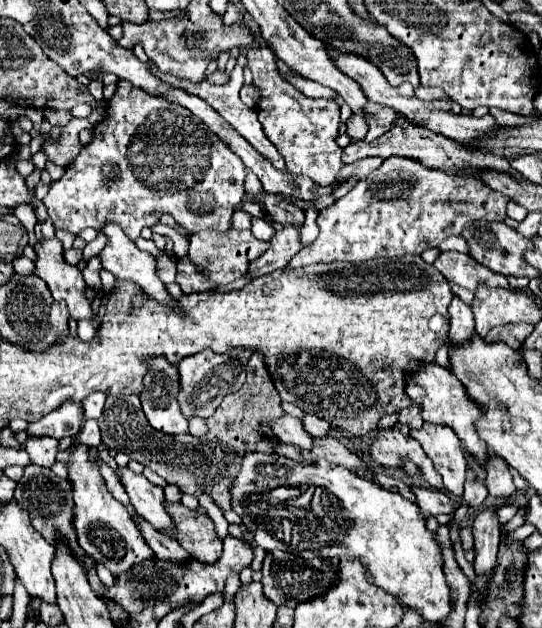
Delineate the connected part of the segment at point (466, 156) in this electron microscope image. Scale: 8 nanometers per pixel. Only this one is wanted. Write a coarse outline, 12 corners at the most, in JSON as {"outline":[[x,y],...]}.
{"outline":[[399,115],[373,143],[353,141],[343,163],[415,157],[439,169],[485,169],[523,179],[507,157],[481,153]]}

